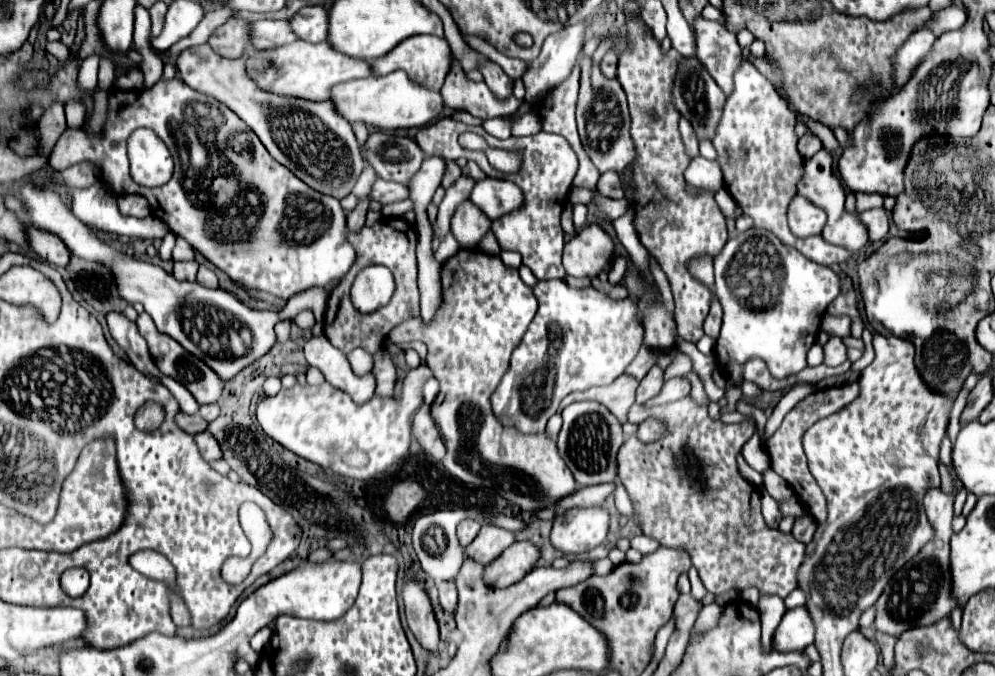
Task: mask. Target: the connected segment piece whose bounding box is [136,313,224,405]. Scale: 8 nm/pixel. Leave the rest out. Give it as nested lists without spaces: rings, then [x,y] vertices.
[[[148,313],[138,315],[136,325],[138,325],[138,329],[140,329],[140,335],[142,335],[142,337],[146,339],[146,343],[148,343],[148,349],[150,349],[150,355],[152,355],[154,363],[158,365],[158,369],[160,369],[164,375],[168,375],[168,377],[180,381],[180,383],[194,395],[194,399],[196,399],[200,405],[216,403],[216,401],[220,399],[224,383],[218,379],[218,375],[216,375],[202,359],[190,355],[190,353],[188,353],[182,345],[178,345],[172,337],[160,333],[160,331],[156,329],[156,325],[154,325],[154,321],[150,319]]]

